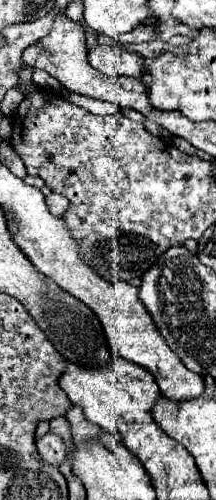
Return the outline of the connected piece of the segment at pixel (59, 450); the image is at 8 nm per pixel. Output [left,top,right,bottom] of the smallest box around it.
[36,433,66,467]

